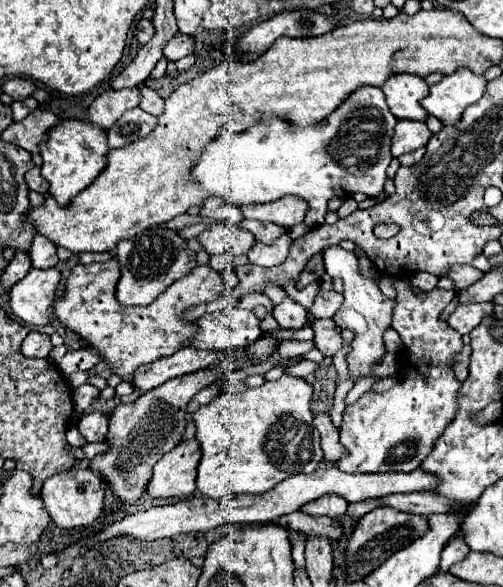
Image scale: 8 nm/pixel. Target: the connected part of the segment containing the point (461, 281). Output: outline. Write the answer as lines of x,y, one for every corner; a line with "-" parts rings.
456,265
450,273
448,273
450,279
454,279
456,283
456,289
466,289
470,287
474,281
478,281
482,277
482,271
480,269
474,269
472,265

